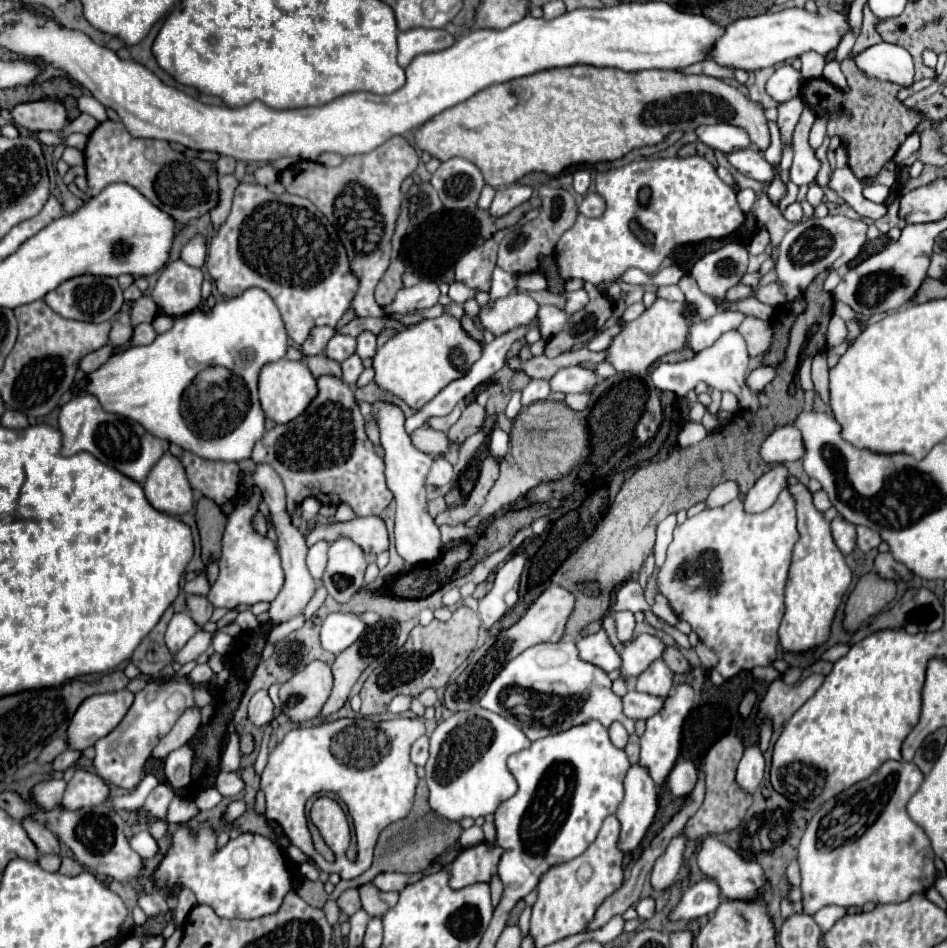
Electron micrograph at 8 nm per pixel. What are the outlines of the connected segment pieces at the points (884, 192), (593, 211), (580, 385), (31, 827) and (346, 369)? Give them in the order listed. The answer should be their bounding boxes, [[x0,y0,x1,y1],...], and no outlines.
[[863,184,889,204],[579,192,605,218],[549,366,597,392],[21,818,59,854],[341,354,363,386]]

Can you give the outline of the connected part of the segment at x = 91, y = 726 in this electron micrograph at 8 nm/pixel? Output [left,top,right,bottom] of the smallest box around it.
[67,690,133,750]

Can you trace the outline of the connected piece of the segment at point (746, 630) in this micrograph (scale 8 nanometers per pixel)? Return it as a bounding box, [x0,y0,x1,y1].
[657,488,797,680]

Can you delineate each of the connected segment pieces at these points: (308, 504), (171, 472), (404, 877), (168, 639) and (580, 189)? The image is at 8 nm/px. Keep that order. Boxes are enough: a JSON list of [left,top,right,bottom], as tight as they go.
[[301,496,321,522],[143,454,193,516],[373,872,423,892],[165,612,199,654],[573,170,591,194]]

